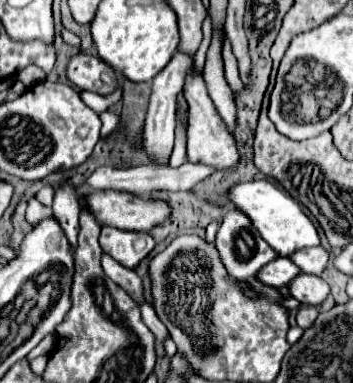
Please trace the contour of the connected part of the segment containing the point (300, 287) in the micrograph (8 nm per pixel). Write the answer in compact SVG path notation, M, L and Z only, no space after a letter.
M297 275L289 285L289 295L301 305L319 305L329 295L329 285L317 275Z

